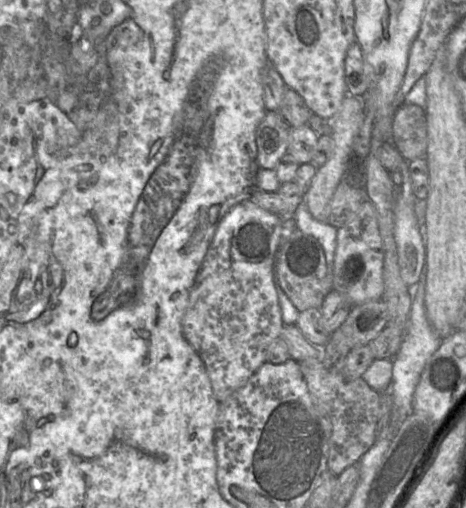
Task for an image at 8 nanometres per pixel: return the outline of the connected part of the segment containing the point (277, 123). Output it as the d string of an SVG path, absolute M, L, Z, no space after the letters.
M266 111L256 130L260 169L275 170L279 160L288 153L291 128L278 111Z

